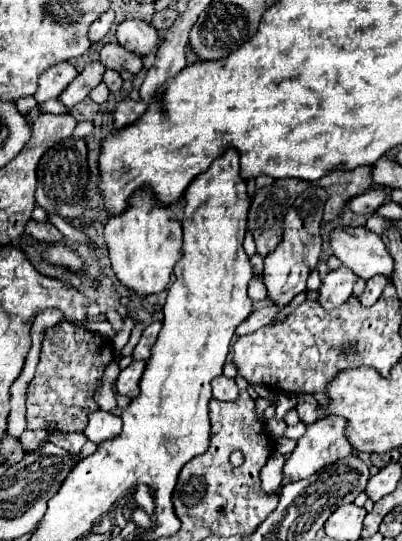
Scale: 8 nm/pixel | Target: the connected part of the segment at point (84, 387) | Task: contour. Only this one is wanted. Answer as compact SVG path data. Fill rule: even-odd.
M64 320L52 328L48 328L44 342L42 342L36 376L32 378L32 382L28 386L28 400L26 400L28 430L54 426L58 432L82 432L88 424L88 414L98 410L94 396L96 396L96 390L102 386L102 374L112 360L114 360L114 344L110 338L104 338L96 332L90 332L82 326L76 326L76 324L70 324Z

